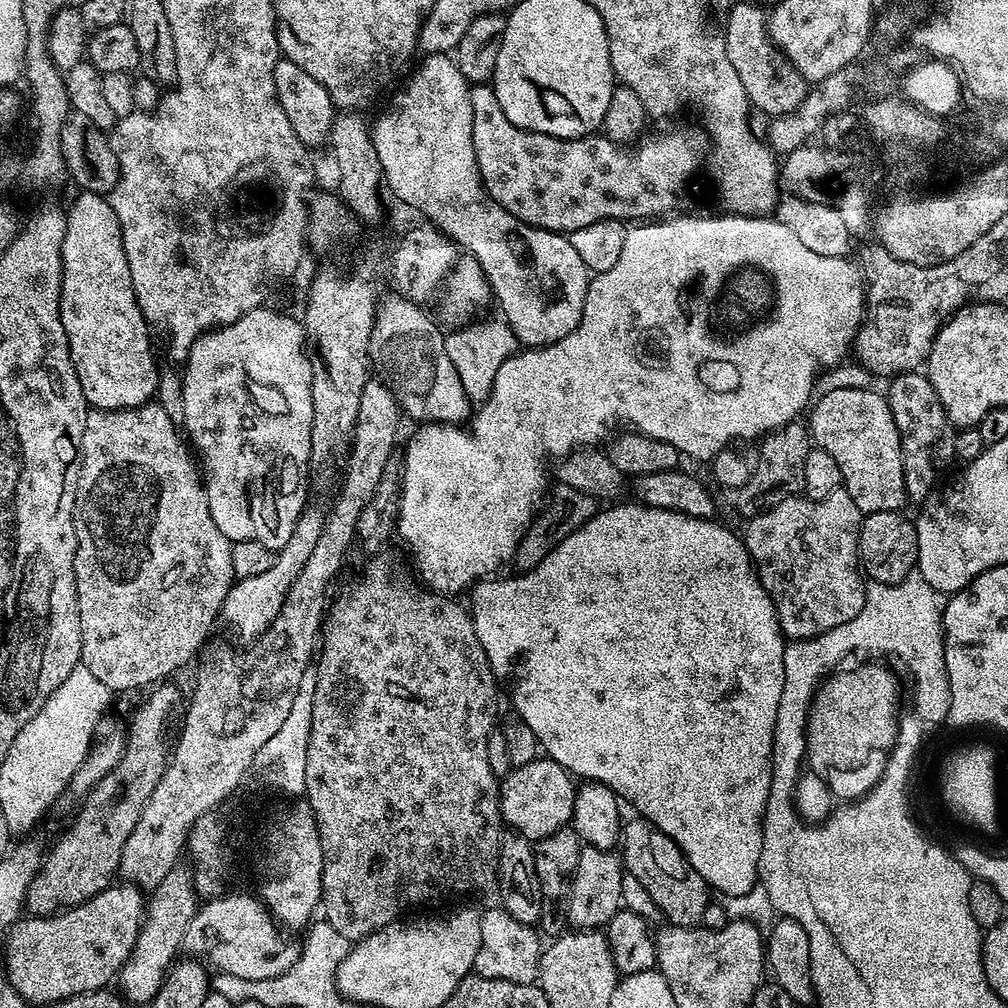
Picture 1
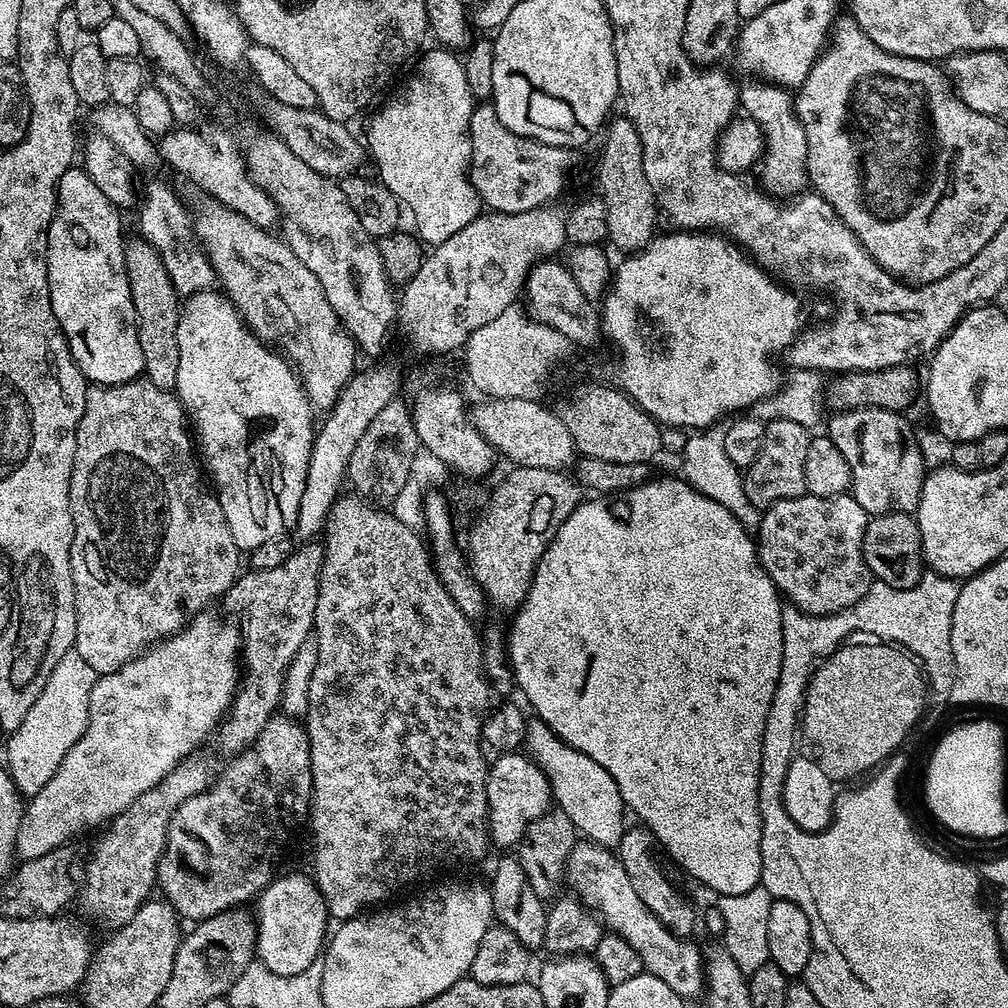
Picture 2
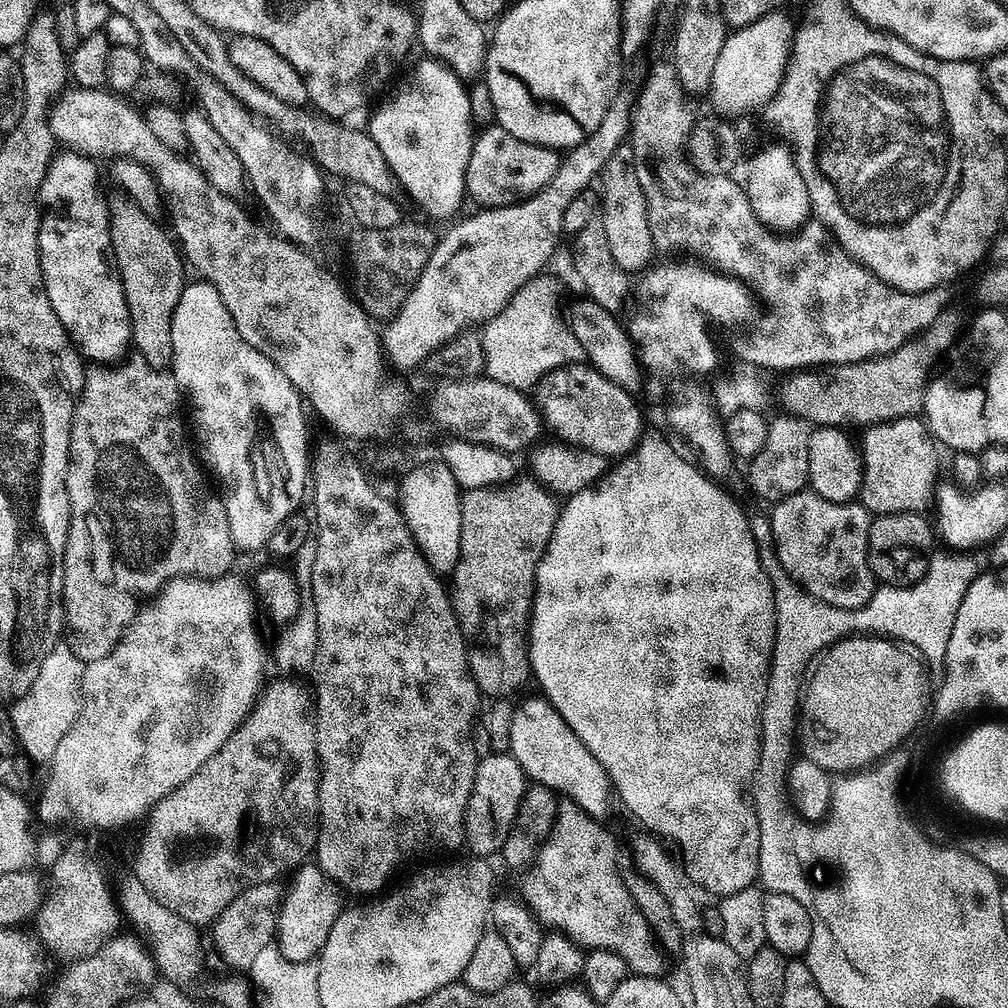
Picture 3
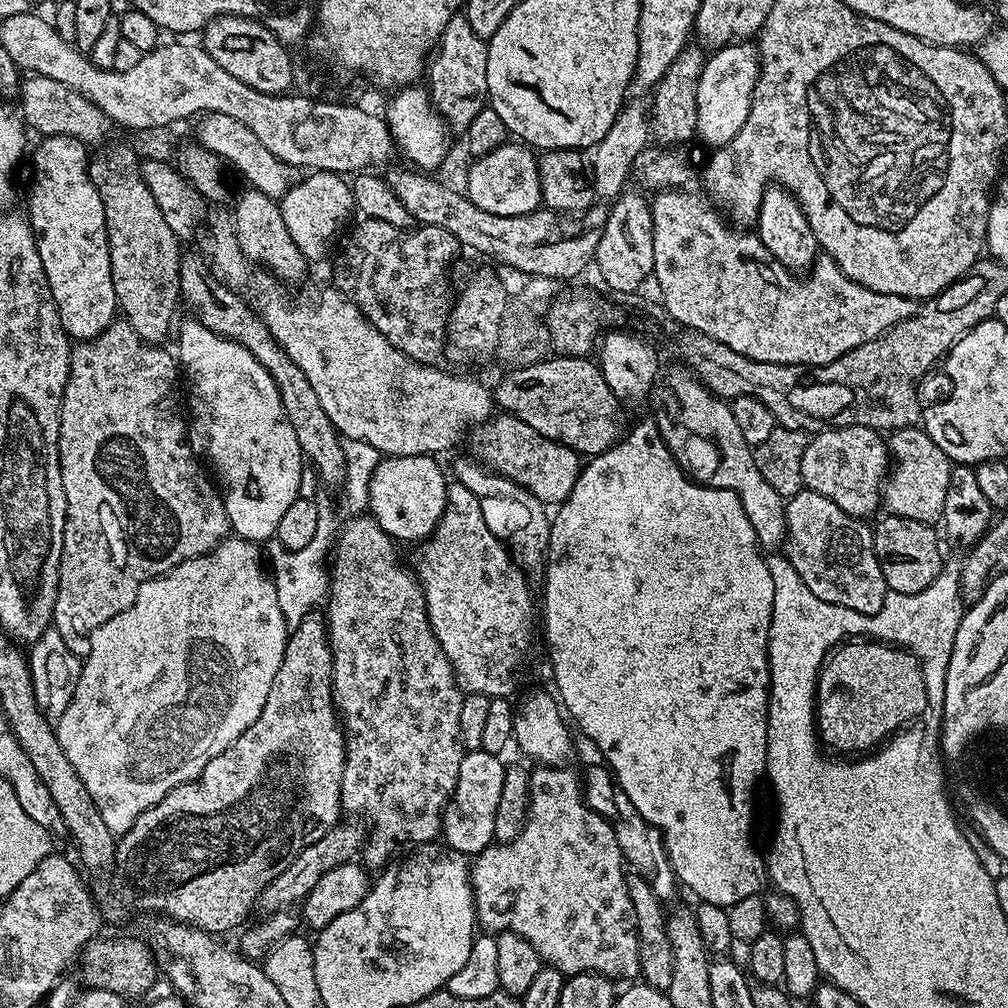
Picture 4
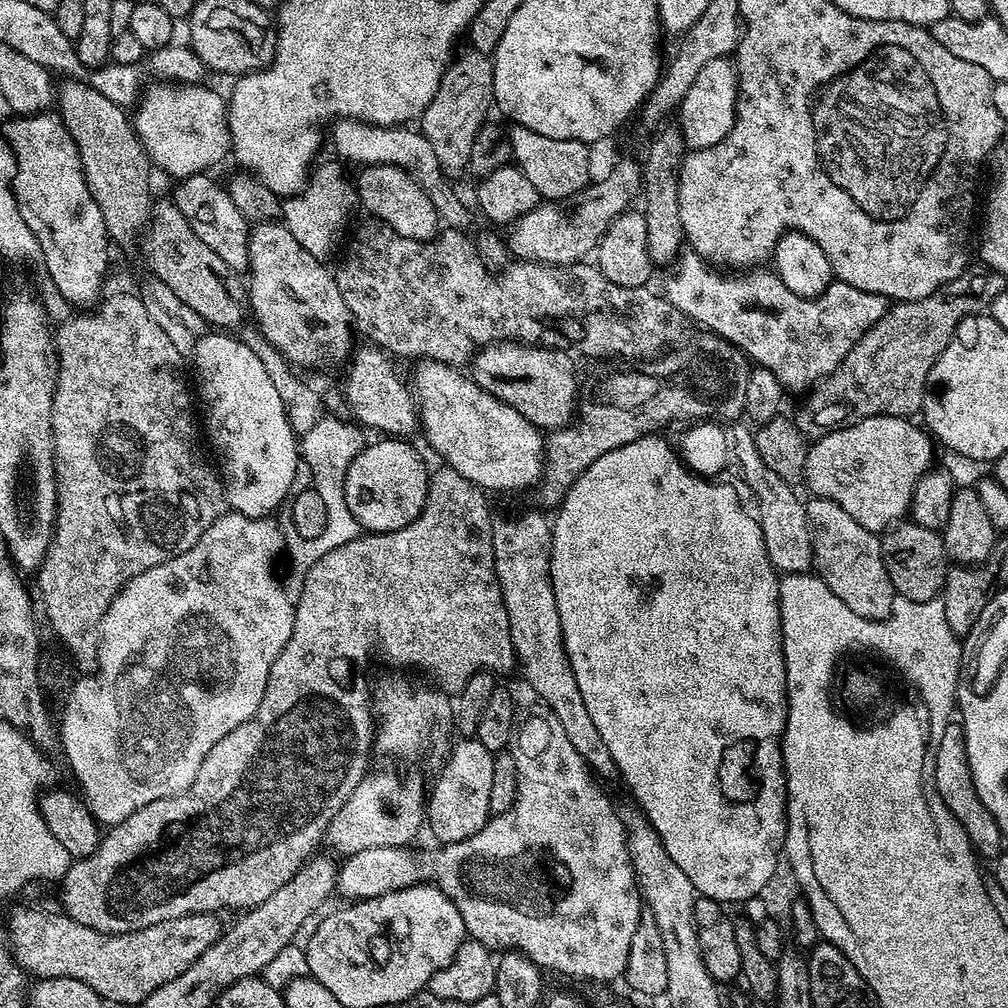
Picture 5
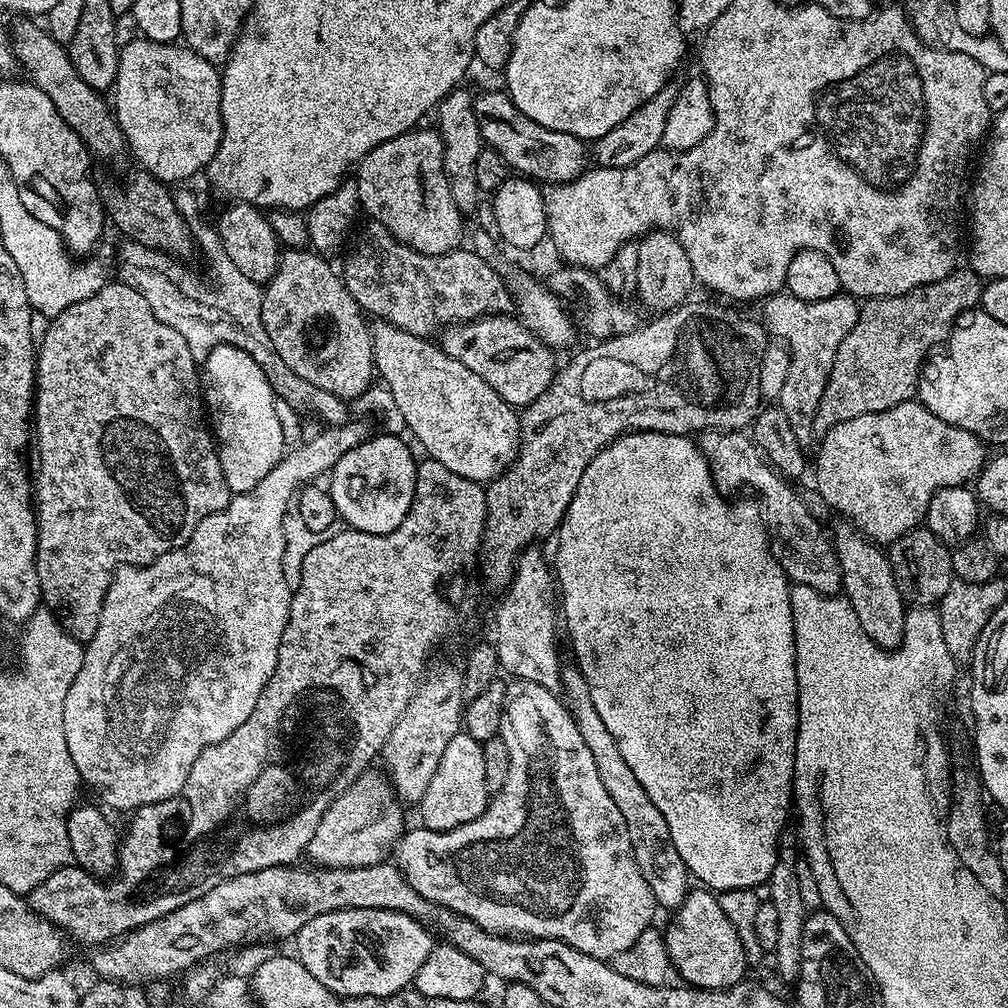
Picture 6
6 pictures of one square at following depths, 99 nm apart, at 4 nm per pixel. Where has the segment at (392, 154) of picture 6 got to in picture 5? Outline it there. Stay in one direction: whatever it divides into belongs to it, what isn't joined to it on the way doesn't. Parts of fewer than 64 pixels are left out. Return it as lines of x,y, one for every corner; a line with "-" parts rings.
369,164
361,167
359,172
360,177
356,176
354,183
360,195
363,211
368,211
369,217
398,230
402,238
431,240
437,235
442,223
436,215
434,202
415,184
403,168
396,168
394,165

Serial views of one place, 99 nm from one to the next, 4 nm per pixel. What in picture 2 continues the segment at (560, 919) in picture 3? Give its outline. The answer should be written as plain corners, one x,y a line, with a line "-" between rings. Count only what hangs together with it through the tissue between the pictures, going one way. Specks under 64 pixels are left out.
581,839
574,846
568,859
566,884
587,908
596,913
601,925
611,935
626,938
630,946
634,946
634,954
642,958
644,972
650,976
662,978
674,994
691,998
699,997
705,991
704,966
705,957
691,943
691,939
676,936
650,914
650,909
638,898
630,877
622,866
619,855
613,849
593,844
588,839

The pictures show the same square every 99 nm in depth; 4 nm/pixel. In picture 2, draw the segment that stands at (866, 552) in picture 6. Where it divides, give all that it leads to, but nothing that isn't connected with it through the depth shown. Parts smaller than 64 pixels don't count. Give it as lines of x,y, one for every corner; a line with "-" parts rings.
805,494
774,502
763,513
758,533
760,565
791,607
825,616
858,603
868,592
870,573
862,554
862,538
870,517
851,494

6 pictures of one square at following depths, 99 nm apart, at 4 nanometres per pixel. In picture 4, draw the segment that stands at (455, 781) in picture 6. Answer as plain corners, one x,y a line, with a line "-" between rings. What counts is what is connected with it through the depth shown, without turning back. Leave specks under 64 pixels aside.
465,751
462,766
458,770
458,786
454,786
454,794
444,807
442,840
454,852
475,858
482,850
491,848
496,835
494,834
494,814
498,814
498,798
502,798
502,778
504,777
505,761
500,756
489,752

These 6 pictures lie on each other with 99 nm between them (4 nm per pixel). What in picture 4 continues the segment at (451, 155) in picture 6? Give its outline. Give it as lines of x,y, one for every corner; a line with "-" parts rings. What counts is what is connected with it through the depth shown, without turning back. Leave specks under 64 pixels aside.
457,14
450,18
446,30
440,35
440,43
426,68
426,87
436,111
453,133
464,134
474,118
489,103
486,82
486,40
474,34
467,15

